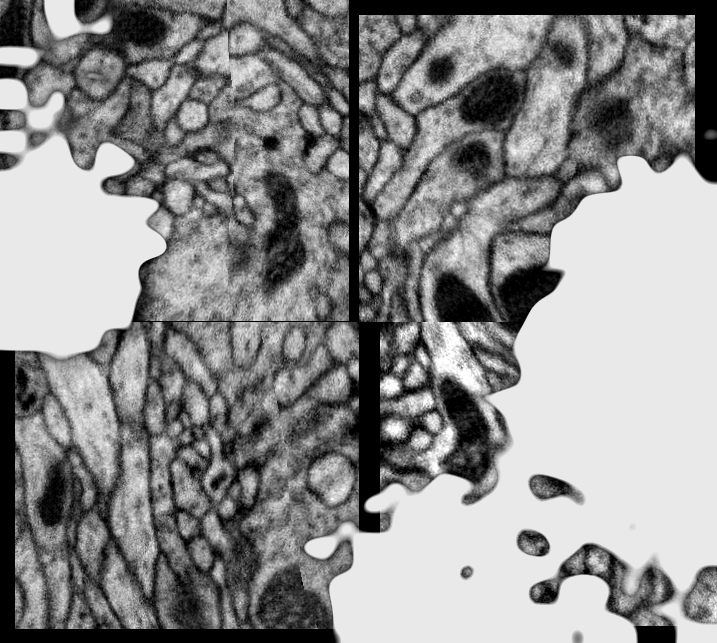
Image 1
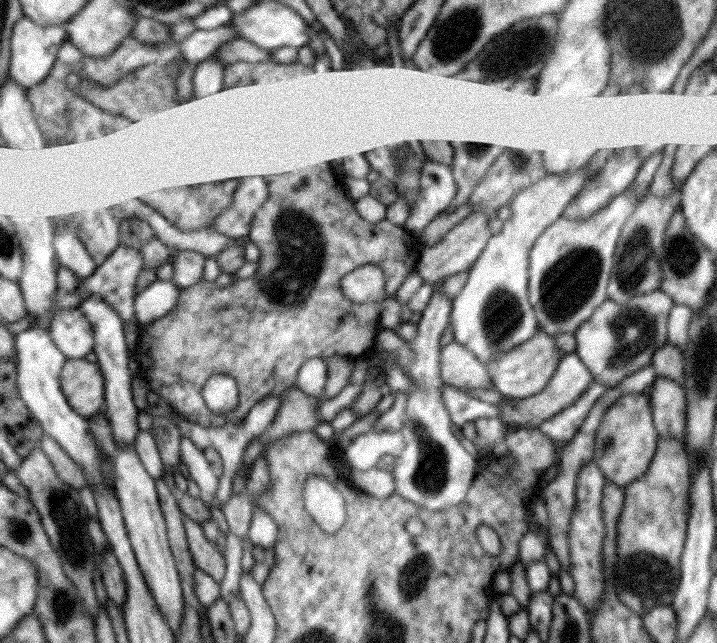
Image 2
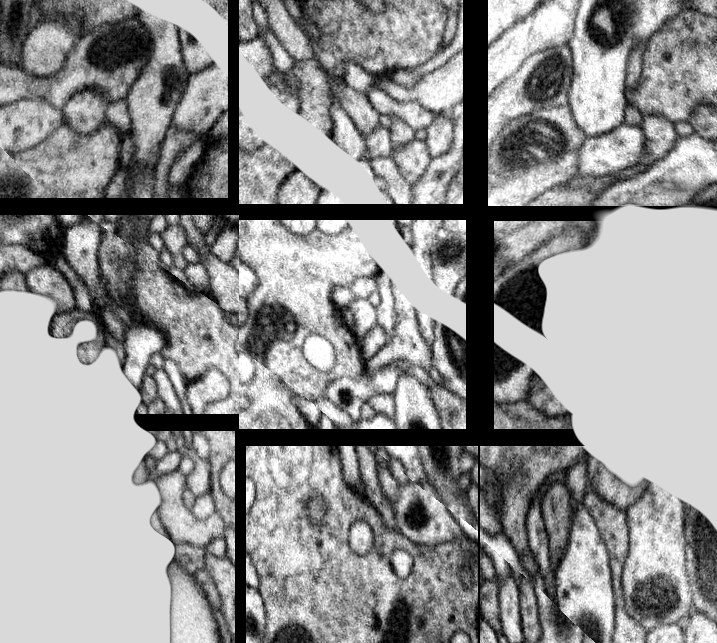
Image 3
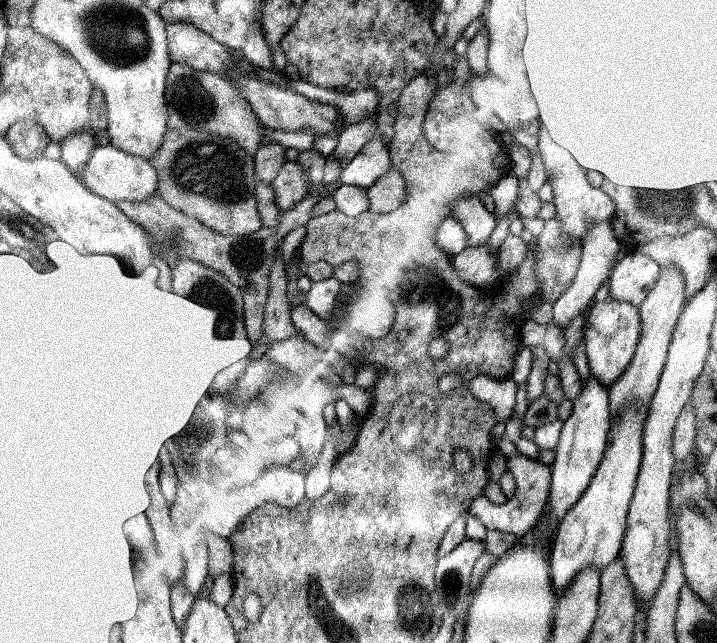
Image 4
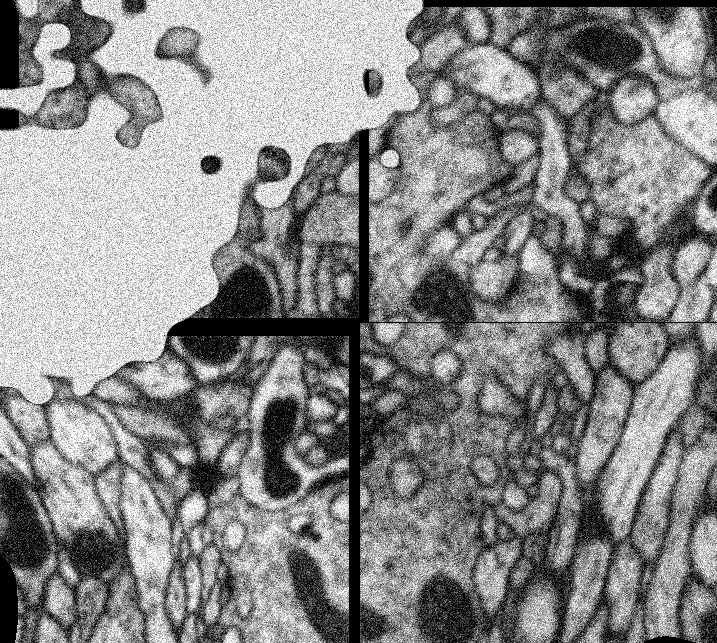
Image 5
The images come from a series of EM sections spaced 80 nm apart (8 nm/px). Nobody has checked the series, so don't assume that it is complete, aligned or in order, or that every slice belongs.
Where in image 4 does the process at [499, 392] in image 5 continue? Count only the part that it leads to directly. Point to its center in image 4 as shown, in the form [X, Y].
[501, 393]

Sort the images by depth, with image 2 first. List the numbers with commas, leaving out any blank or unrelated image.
2, 1, 5, 3, 4

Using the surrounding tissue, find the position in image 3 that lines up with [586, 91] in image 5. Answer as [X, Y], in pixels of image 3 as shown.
[138, 93]

